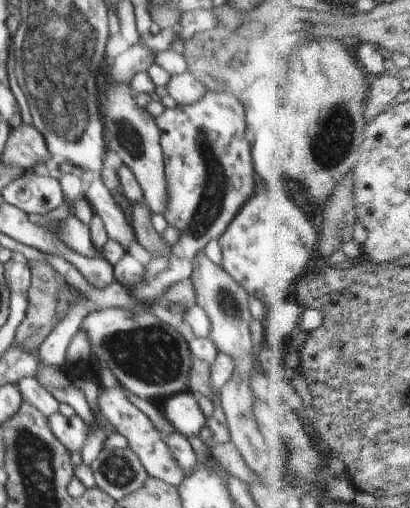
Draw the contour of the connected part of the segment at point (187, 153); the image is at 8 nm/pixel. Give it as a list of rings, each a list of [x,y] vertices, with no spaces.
[[[206,91],[194,104],[165,109],[162,115],[155,119],[155,123],[159,130],[167,192],[167,207],[163,215],[168,226],[178,231],[179,239],[171,246],[167,256],[152,258],[144,266],[146,276],[142,285],[134,288],[124,287],[142,301],[162,303],[164,293],[173,284],[190,277],[196,255],[201,253],[208,243],[224,234],[236,213],[252,195],[254,189],[252,165],[256,165],[258,169],[262,167],[263,171],[264,157],[258,143],[259,129],[248,121],[241,101],[228,92]]]

